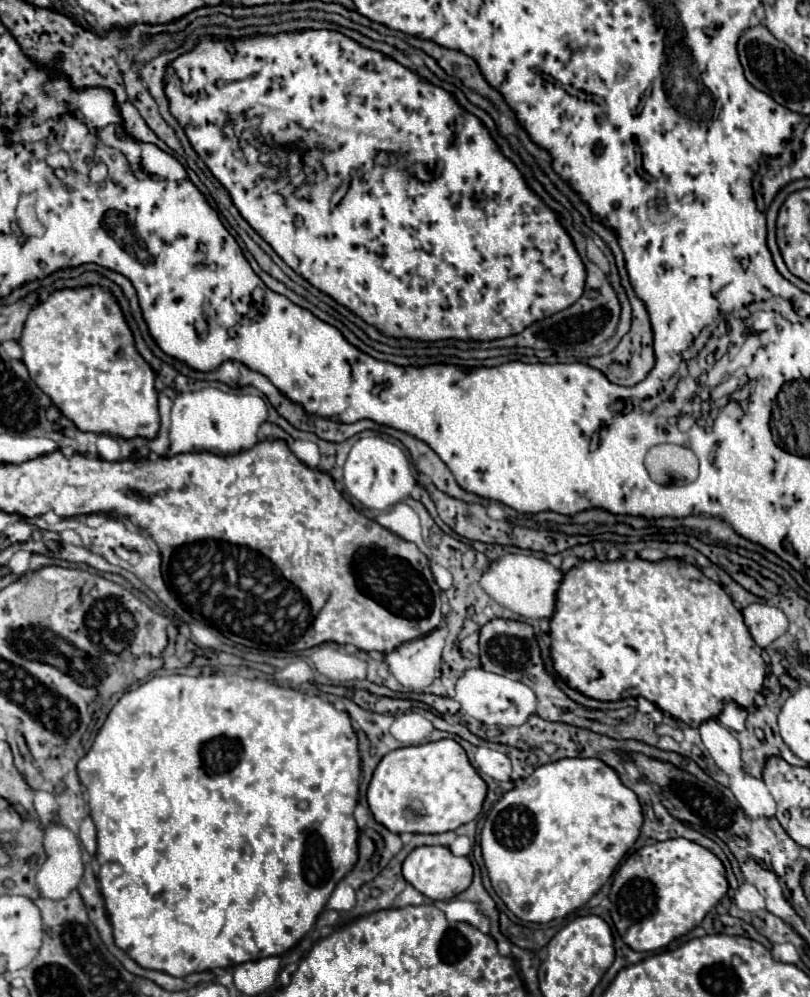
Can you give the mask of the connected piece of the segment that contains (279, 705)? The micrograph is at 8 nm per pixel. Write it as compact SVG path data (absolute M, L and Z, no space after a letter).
M211 674L211 676L155 676L147 682L143 682L139 688L125 692L119 702L113 706L113 710L109 712L103 728L99 730L99 734L93 740L91 750L79 760L77 764L77 774L81 784L87 788L89 794L89 812L91 818L97 826L97 862L101 866L99 870L99 884L101 884L101 894L105 898L105 908L113 926L113 936L115 936L115 944L127 952L141 968L149 968L149 970L159 970L159 972L167 972L171 976L187 976L193 972L205 972L205 970L213 970L213 968L231 968L233 964L243 964L247 960L259 960L261 956L281 956L287 950L291 950L315 924L317 916L323 912L335 884L353 868L353 864L357 862L357 824L353 818L353 810L357 806L357 794L359 794L359 774L361 774L361 766L359 766L359 750L357 750L357 734L351 728L351 718L347 716L347 712L337 710L333 704L321 700L319 696L307 696L307 694L299 694L293 688L281 688L275 686L267 680L259 680L259 678L243 678L243 676L223 676L223 674Z

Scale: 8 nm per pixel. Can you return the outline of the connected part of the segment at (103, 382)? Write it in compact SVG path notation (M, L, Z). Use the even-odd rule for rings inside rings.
M73 288L57 290L45 302L37 304L25 322L23 336L19 340L23 348L23 362L35 384L51 396L53 404L83 432L109 434L117 438L147 438L153 440L159 432L159 410L155 372L135 350L133 334L121 314L117 300L103 288ZM117 348L125 350L123 358L117 358Z

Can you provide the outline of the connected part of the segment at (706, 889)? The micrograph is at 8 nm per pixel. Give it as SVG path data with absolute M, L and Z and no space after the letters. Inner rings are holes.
M673 838L665 842L653 842L631 854L625 864L617 870L613 878L613 886L609 892L611 900L611 920L623 938L623 942L633 950L659 950L667 946L671 940L687 934L695 926L701 924L705 914L725 896L727 892L727 878L721 860L709 852L707 848L685 840Z

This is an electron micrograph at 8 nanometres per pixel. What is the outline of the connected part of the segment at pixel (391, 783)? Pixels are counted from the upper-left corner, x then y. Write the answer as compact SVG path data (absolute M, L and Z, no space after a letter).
M437 740L383 756L369 782L367 802L373 818L395 834L441 834L475 820L485 794L487 784L473 770L465 750L455 740Z

